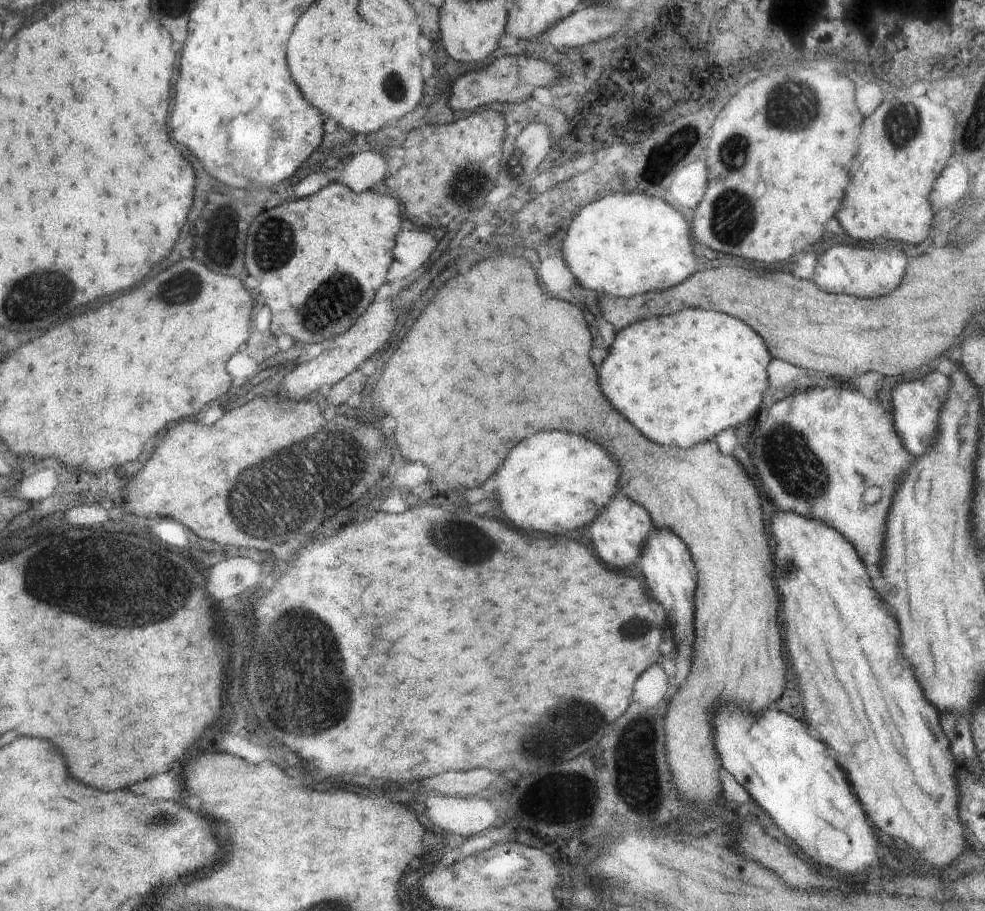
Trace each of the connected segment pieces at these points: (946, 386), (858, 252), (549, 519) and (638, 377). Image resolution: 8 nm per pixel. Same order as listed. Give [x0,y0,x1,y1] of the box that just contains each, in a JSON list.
[[891,371,951,458],[814,242,909,298],[496,432,619,534],[600,308,772,448]]

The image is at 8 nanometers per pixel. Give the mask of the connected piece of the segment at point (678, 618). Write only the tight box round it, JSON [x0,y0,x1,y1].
[639,528,696,685]

